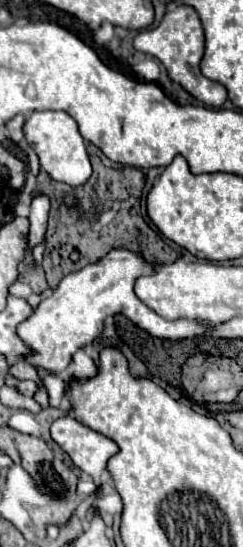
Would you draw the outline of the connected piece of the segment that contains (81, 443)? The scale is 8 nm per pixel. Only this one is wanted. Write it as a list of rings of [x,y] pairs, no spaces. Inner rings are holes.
[[[71,414],[51,424],[51,438],[69,454],[79,470],[93,478],[97,478],[105,470],[107,460],[119,452],[119,446],[111,438],[83,426]]]

